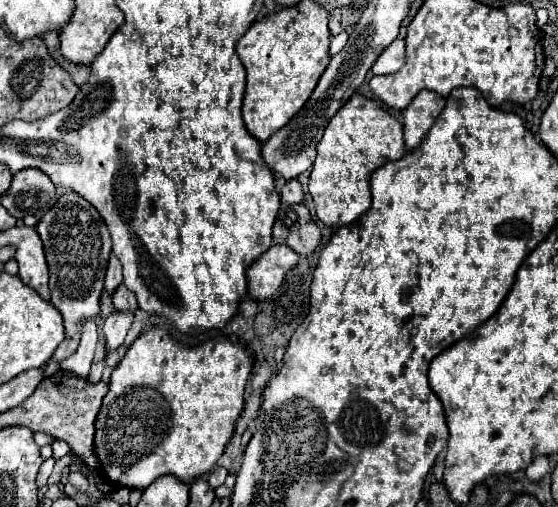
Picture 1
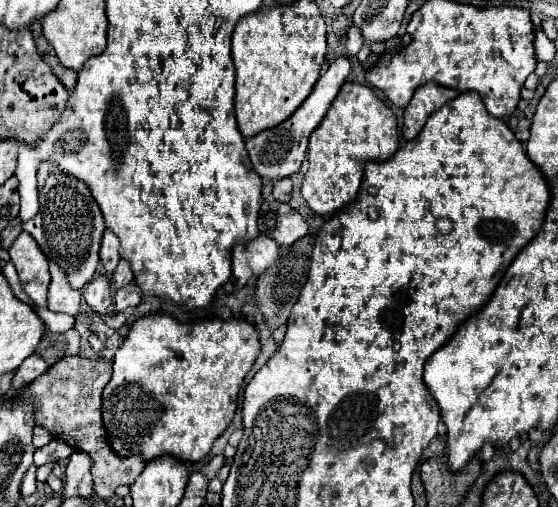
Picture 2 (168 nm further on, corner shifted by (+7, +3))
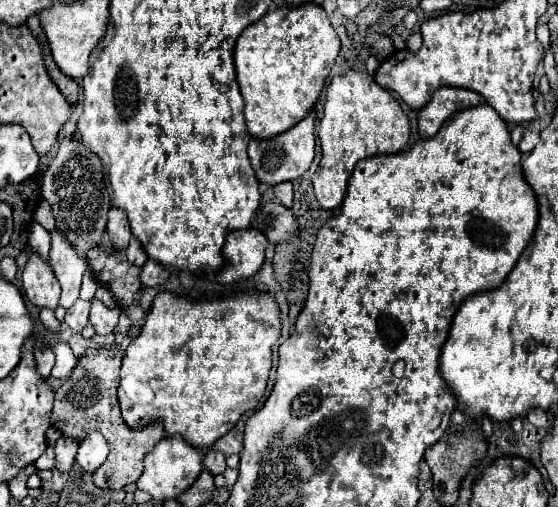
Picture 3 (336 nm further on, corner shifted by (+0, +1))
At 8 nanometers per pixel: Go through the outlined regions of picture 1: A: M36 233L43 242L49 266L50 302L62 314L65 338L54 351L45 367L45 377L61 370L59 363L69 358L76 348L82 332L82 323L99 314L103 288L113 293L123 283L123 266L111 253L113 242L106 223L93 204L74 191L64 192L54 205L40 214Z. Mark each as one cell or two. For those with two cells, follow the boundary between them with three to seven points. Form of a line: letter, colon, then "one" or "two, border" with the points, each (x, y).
A: two, border (111, 253), (108, 257), (104, 273), (103, 287)

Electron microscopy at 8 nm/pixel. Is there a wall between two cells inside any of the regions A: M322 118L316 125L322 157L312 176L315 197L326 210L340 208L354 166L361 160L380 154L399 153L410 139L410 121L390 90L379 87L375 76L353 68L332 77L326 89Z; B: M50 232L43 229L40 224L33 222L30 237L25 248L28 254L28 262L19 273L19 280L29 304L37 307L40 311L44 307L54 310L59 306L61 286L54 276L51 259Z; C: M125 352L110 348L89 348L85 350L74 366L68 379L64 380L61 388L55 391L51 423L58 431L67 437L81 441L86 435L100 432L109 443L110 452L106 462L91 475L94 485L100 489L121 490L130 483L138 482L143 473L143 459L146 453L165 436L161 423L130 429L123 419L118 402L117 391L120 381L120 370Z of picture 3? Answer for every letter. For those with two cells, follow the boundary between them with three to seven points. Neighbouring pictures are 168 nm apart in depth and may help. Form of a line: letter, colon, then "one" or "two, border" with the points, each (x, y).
A: one
B: two, border (27, 246), (39, 256), (50, 264)
C: one

